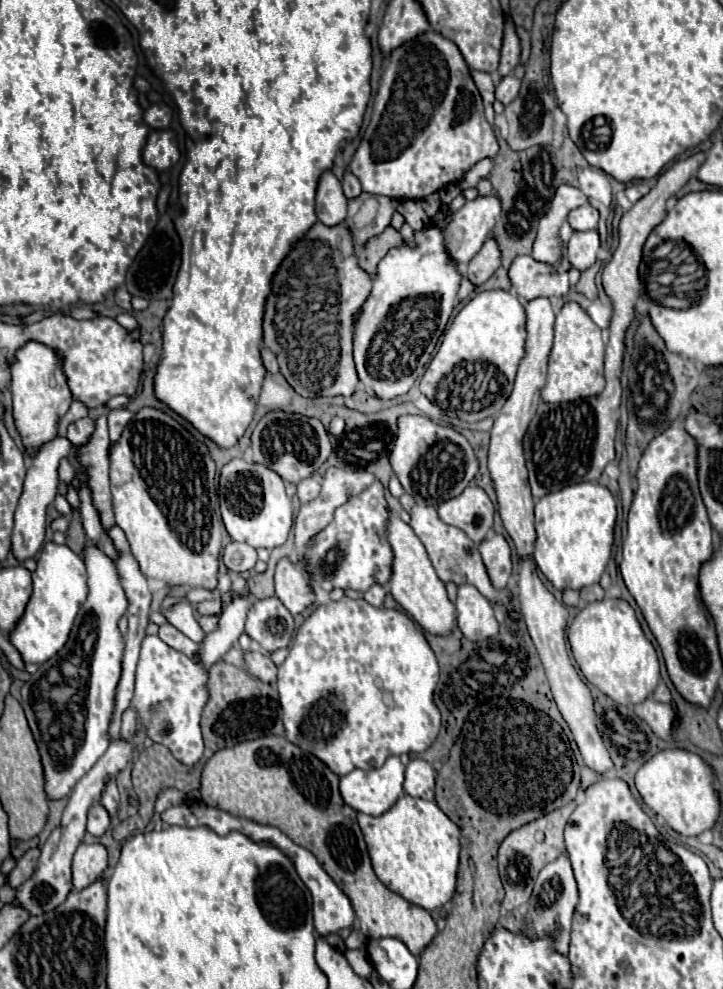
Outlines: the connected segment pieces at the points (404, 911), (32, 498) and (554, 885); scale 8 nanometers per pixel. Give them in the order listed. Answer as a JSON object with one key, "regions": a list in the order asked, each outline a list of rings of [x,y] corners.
{"regions":[[[[268,735],[268,737],[252,739],[248,743],[238,743],[236,747],[220,749],[204,765],[200,793],[202,793],[202,801],[206,805],[222,809],[222,811],[236,815],[236,817],[252,819],[252,821],[262,823],[262,825],[274,825],[284,835],[288,835],[296,845],[314,853],[318,857],[318,861],[324,865],[326,873],[334,879],[334,883],[348,895],[348,899],[356,911],[358,929],[368,939],[396,937],[416,957],[420,957],[424,947],[428,947],[428,943],[434,939],[438,929],[436,929],[436,923],[430,917],[430,913],[426,909],[402,899],[400,895],[388,891],[378,881],[378,877],[374,875],[366,847],[348,847],[348,843],[360,843],[360,835],[362,835],[362,831],[356,831],[356,827],[358,827],[356,811],[348,811],[348,807],[344,807],[344,803],[340,803],[342,797],[338,791],[338,775],[332,773],[312,753],[306,753],[300,747],[296,747],[294,743],[290,743],[288,739],[276,737],[276,735]]],[[[56,437],[50,443],[42,445],[36,455],[32,457],[32,463],[26,473],[24,491],[14,515],[14,533],[12,533],[12,555],[22,563],[30,557],[36,557],[44,545],[44,527],[46,527],[46,507],[54,501],[58,491],[58,463],[62,457],[68,457],[72,453],[72,445],[66,437]]],[[[562,853],[556,861],[548,863],[538,875],[532,897],[528,901],[528,909],[524,911],[522,917],[524,935],[528,935],[528,939],[544,939],[544,935],[552,935],[552,939],[556,939],[556,951],[566,955],[570,943],[570,921],[576,903],[578,903],[578,889],[576,889],[572,865],[568,855]]]]}

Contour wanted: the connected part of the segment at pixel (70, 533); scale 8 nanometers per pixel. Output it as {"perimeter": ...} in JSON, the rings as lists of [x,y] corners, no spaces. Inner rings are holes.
{"perimeter":[[[72,509],[72,511],[74,511],[74,513],[72,513],[72,519],[70,519],[70,527],[68,527],[68,531],[66,531],[66,545],[68,545],[74,553],[82,555],[84,541],[86,541],[86,533],[84,533],[84,529],[82,529],[80,513],[78,513],[76,509]]]}

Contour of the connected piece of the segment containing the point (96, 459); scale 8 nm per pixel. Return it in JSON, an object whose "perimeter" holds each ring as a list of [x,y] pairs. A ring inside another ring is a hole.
{"perimeter":[[[98,417],[96,431],[92,433],[88,445],[80,447],[76,461],[86,467],[88,485],[92,489],[94,505],[100,511],[102,525],[108,529],[114,525],[112,499],[110,499],[110,481],[108,481],[108,425],[106,417]]]}

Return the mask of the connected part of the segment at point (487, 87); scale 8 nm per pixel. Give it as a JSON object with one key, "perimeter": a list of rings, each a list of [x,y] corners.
{"perimeter":[[[472,71],[470,73],[480,95],[482,95],[482,101],[484,101],[484,113],[486,113],[486,119],[488,123],[494,123],[494,111],[492,111],[492,103],[494,103],[494,81],[488,73],[482,73],[482,71]]]}

